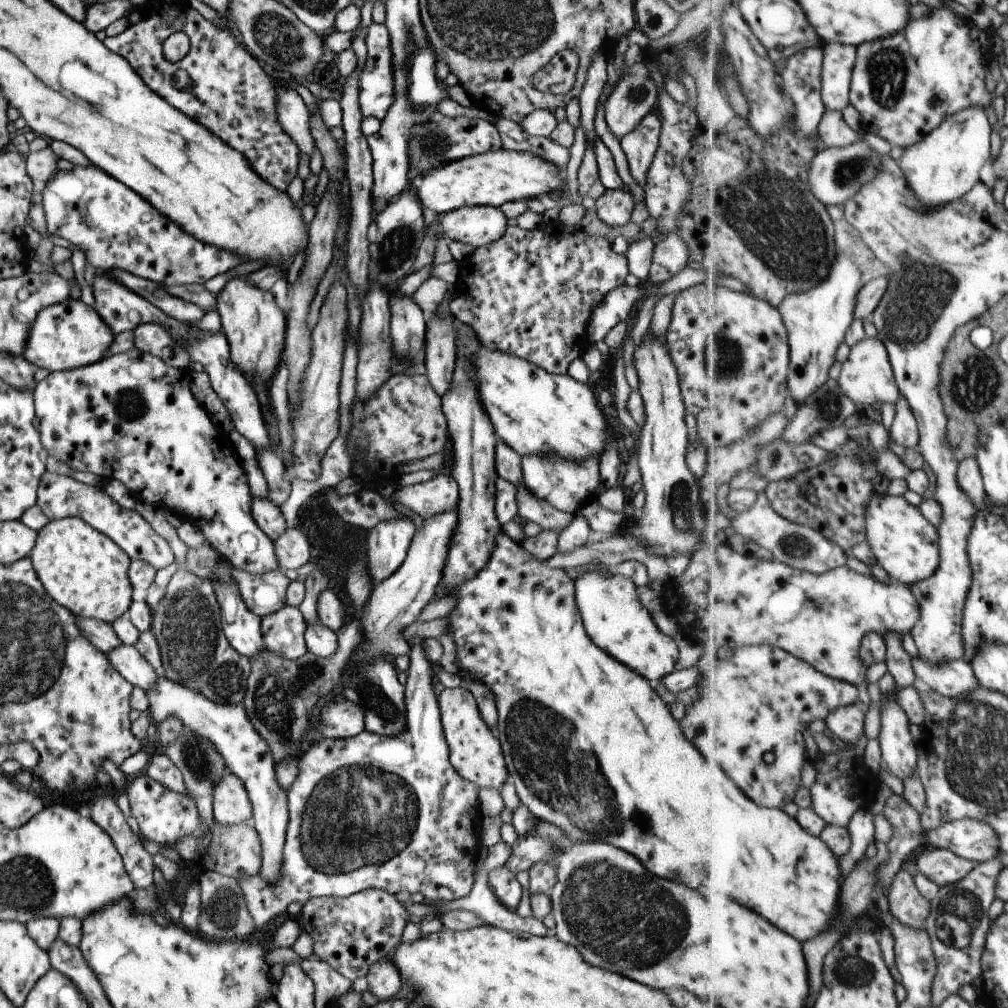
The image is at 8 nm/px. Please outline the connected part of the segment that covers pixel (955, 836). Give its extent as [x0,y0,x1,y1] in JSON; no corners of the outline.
[927,818,1002,864]

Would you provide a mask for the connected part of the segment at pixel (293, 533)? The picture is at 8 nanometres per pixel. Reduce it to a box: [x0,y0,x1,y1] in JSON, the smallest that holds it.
[273,528,310,570]

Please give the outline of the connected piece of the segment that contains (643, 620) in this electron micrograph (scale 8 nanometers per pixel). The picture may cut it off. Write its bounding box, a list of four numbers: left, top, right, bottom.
[574,566,679,680]

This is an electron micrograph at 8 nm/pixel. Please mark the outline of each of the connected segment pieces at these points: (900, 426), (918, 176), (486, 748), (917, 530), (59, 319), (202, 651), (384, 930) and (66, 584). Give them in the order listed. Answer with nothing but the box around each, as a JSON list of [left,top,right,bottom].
[[891,398,921,448],[899,106,992,206],[437,686,508,790],[868,493,943,585],[24,300,114,372],[135,498,250,703],[296,889,410,981],[29,517,133,624]]

